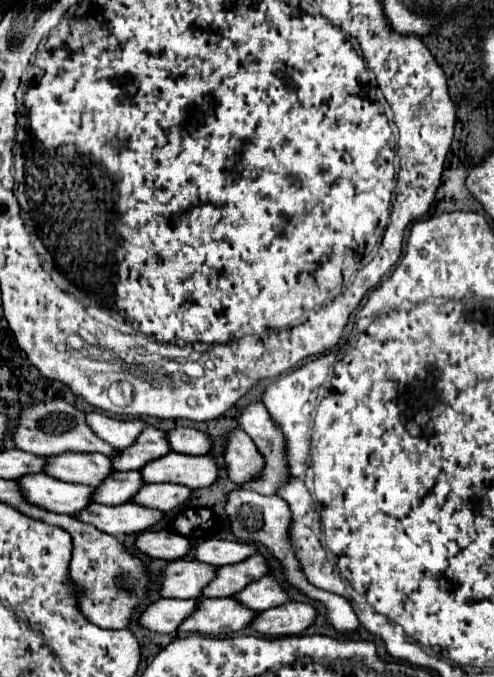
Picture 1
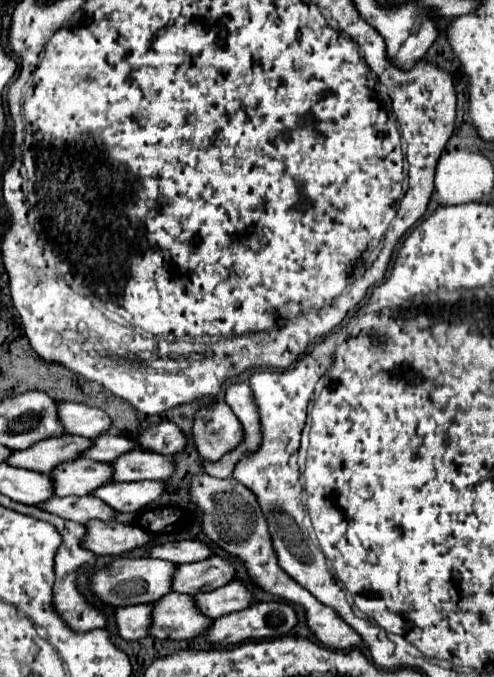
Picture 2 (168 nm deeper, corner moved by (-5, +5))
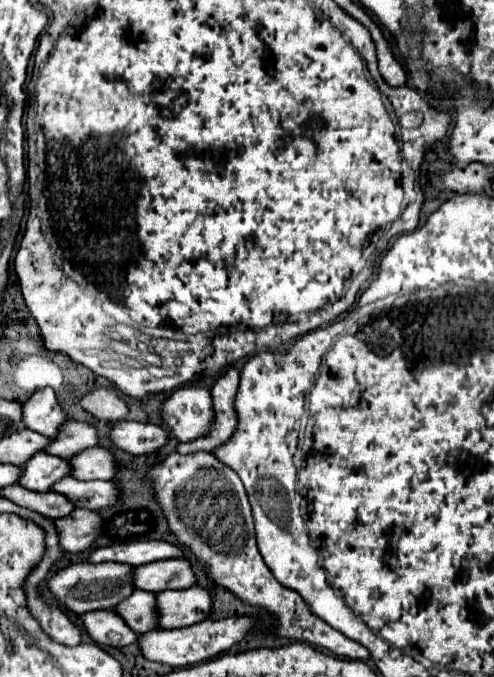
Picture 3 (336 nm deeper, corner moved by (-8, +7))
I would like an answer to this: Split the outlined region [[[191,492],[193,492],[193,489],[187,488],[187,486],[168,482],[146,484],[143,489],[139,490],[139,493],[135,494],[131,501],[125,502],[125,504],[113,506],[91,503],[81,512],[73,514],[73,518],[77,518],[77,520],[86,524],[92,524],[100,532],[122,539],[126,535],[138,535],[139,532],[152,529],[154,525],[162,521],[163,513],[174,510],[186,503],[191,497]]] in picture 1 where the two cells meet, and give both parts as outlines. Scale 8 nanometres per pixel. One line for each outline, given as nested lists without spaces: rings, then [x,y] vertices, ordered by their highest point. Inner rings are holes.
[[[168,482],[146,484],[131,501],[138,506],[144,506],[146,509],[159,510],[159,512],[165,513],[186,503],[191,497],[191,492],[193,489],[187,488],[187,486]]]
[[[132,501],[117,506],[91,503],[81,512],[73,514],[73,518],[122,539],[126,535],[138,535],[139,532],[152,529],[162,521],[163,513],[138,506]]]

